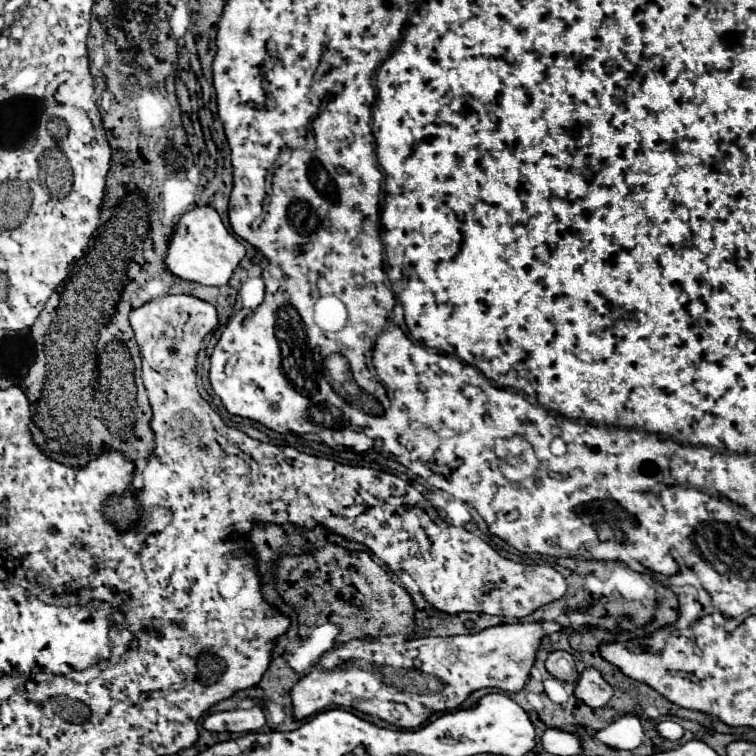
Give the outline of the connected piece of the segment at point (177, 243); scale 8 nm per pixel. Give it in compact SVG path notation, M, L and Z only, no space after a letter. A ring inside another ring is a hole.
M196 207L184 213L178 225L174 225L164 263L166 269L180 279L196 281L202 285L226 285L242 259L244 247L228 233L218 211L212 207Z

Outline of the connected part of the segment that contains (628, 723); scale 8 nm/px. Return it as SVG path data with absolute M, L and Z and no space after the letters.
M622 715L620 719L612 721L608 727L594 731L594 737L614 749L636 749L642 745L644 733L640 719L636 715Z

